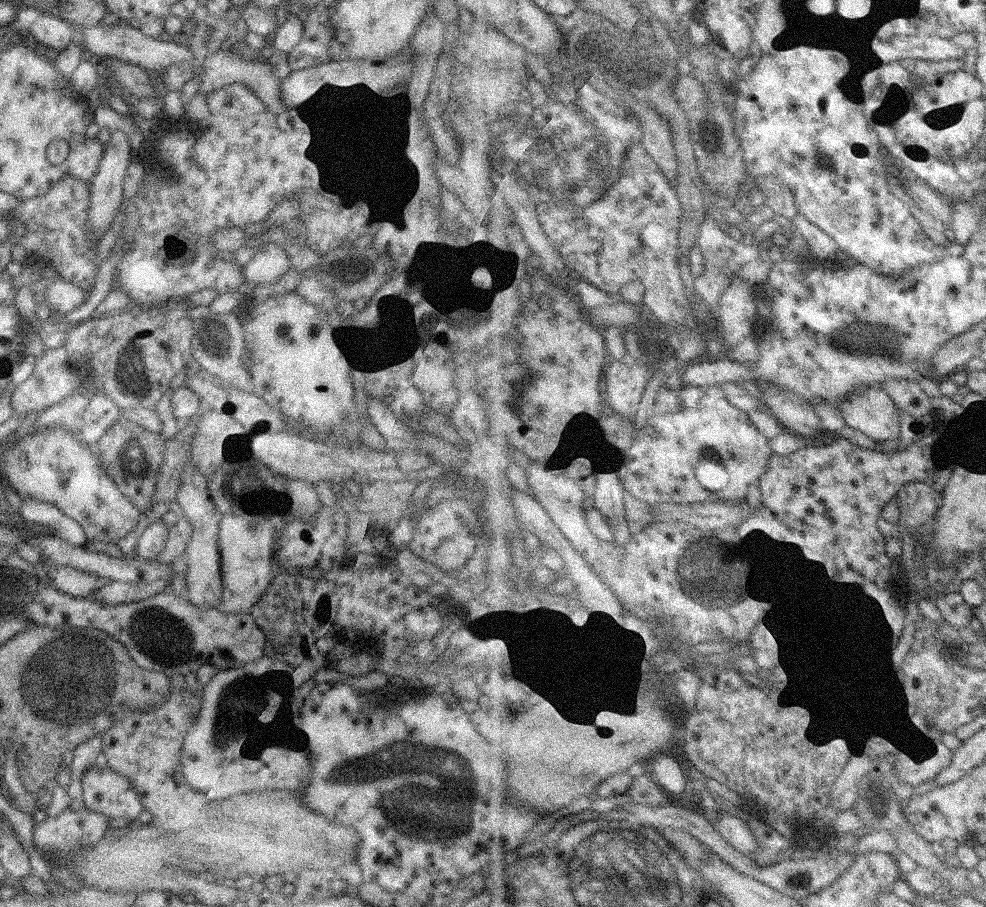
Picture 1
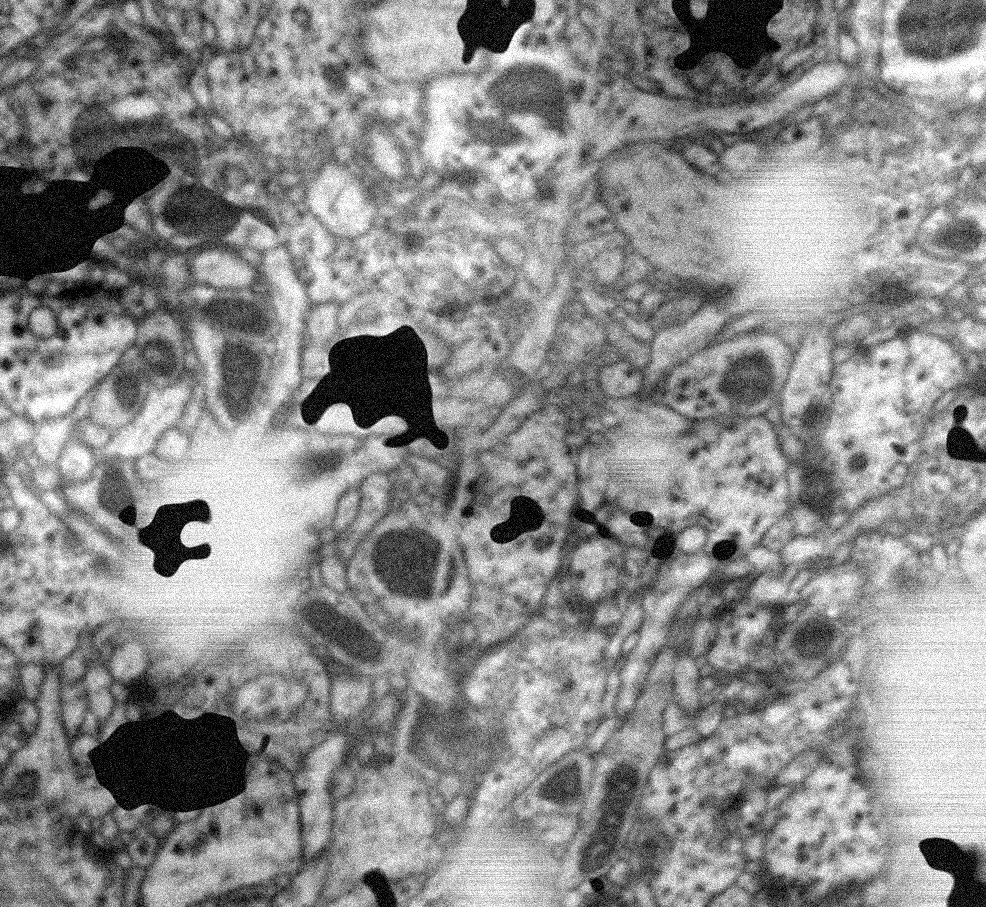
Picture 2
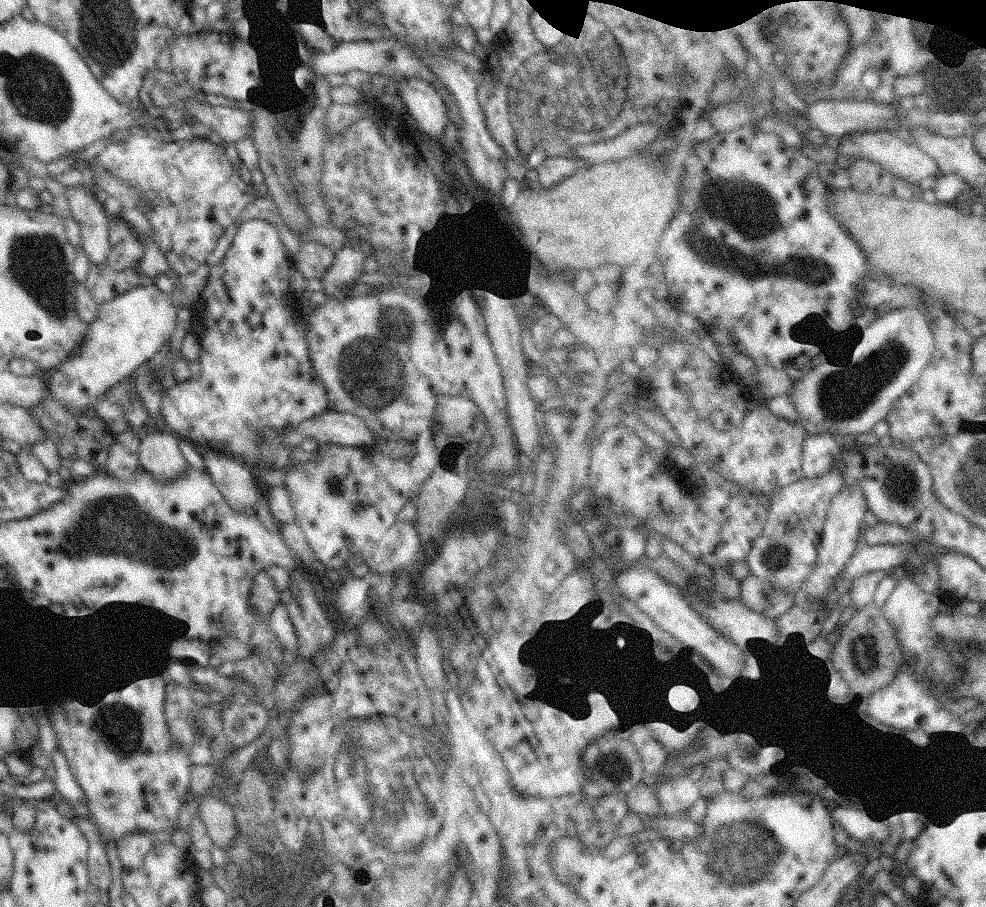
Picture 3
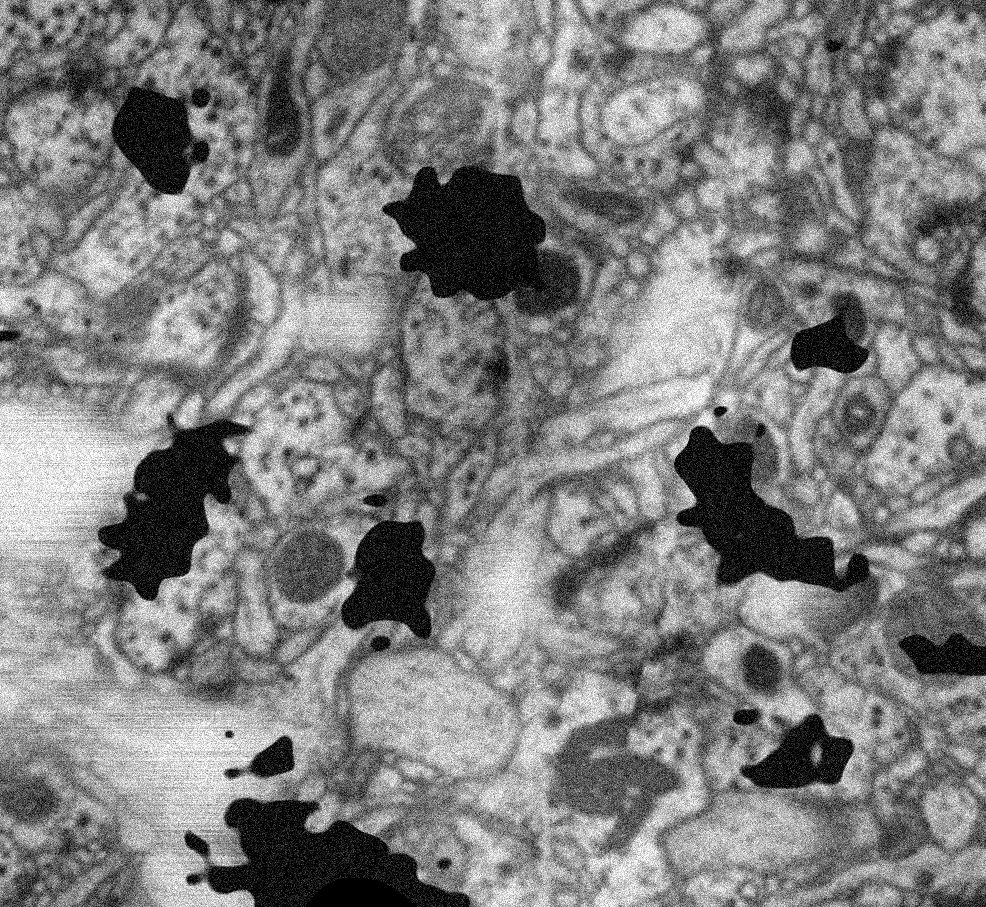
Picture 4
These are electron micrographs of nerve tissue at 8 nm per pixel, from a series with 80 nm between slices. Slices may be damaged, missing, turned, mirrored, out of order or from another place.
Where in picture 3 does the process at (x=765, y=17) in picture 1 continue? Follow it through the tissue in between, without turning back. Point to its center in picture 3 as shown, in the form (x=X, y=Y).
(x=131, y=848)

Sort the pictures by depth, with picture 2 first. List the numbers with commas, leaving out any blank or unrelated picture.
2, 4, 1, 3

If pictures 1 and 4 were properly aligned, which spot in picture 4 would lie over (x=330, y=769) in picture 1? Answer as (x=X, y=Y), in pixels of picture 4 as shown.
(x=699, y=774)

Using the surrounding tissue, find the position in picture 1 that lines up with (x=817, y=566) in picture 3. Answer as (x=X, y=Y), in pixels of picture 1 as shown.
(x=210, y=533)

